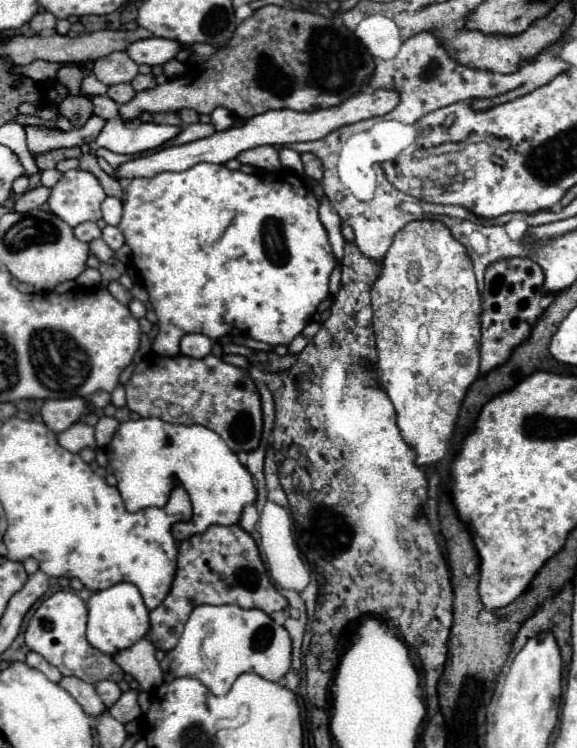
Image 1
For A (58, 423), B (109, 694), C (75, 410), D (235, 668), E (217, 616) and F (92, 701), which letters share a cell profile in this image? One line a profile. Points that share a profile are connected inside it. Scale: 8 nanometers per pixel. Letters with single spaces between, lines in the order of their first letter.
A C
B
D E
F

